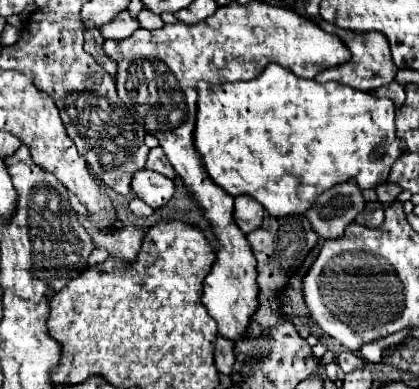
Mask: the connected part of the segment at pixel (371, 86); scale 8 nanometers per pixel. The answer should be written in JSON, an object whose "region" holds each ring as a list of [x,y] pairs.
{"region":[[[314,18],[320,26],[324,26],[330,34],[336,34],[346,46],[348,50],[352,52],[352,60],[342,64],[342,66],[336,66],[336,68],[328,68],[324,72],[320,72],[314,80],[316,82],[340,82],[340,84],[348,84],[348,86],[354,86],[356,90],[362,90],[362,92],[370,92],[370,90],[376,90],[384,84],[390,84],[398,72],[396,64],[392,62],[392,56],[390,56],[390,44],[388,40],[380,34],[380,32],[368,32],[368,34],[352,34],[348,30],[340,30],[338,26],[332,26],[332,24],[326,24],[318,18]]]}

